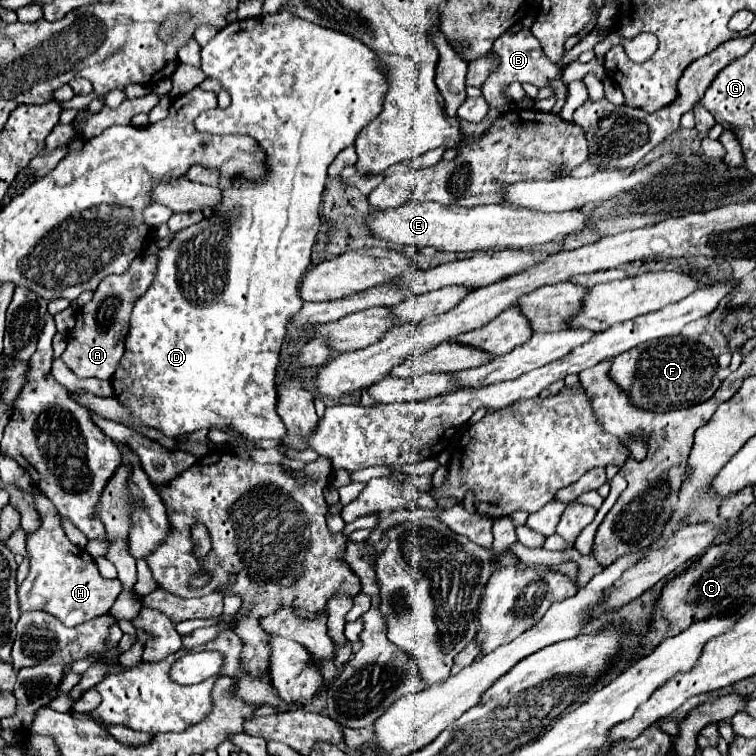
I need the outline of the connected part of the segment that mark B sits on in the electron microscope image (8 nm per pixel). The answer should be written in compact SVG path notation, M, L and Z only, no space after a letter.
M522 28L520 32L512 34L512 32L504 32L492 46L492 54L498 58L498 64L492 68L490 76L486 78L486 82L480 86L482 90L482 96L486 98L488 106L490 108L504 108L504 106L512 106L512 100L504 94L506 88L512 84L512 82L530 82L534 86L546 86L552 82L554 86L554 94L558 96L558 102L556 102L556 108L552 108L552 112L560 112L562 104L564 104L564 98L566 98L566 86L562 84L562 80L558 80L558 74L560 74L560 66L558 64L552 64L546 54L542 52L542 46L540 42L532 36L532 32L528 28Z

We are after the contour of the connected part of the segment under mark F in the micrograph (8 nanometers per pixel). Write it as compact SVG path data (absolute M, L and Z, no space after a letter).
M660 338L648 342L648 348L636 346L612 360L610 380L624 390L630 404L652 412L672 412L672 408L690 408L708 400L720 386L718 362L710 348L680 338Z

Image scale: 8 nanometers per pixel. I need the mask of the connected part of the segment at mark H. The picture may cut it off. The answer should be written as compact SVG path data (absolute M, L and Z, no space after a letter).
M34 494L34 504L40 514L40 528L28 532L26 536L30 572L18 586L20 610L46 610L66 626L80 626L88 620L108 614L122 592L122 582L118 578L102 578L94 560L84 550L80 552L80 548L66 538L60 514L56 512L52 500L48 500L44 494Z

